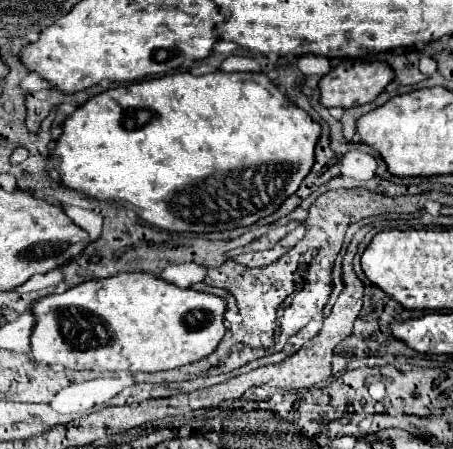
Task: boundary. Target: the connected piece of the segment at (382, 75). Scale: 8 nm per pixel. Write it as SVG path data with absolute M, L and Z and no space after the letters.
M342 60L336 68L332 68L328 74L324 74L318 82L320 92L320 104L326 108L354 108L366 102L372 102L382 88L392 82L392 68L384 62L360 62L360 60Z

